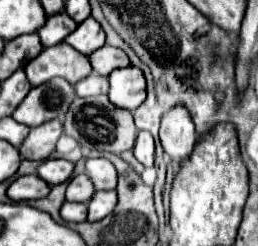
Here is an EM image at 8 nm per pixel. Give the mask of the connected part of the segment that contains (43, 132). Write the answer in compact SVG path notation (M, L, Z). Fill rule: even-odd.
M50 120L38 128L32 128L20 146L20 156L26 160L46 160L56 150L56 142L62 132L64 126L60 120Z

